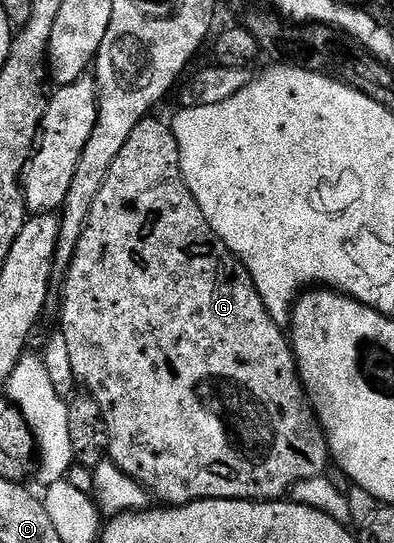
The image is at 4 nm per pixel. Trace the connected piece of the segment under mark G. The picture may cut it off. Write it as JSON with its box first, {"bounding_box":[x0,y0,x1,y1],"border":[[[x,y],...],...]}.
{"bounding_box":[60,117,332,505],"border":[[[148,117],[136,125],[132,137],[128,137],[128,145],[120,149],[120,157],[116,157],[90,211],[90,222],[78,243],[74,262],[68,268],[70,280],[66,283],[66,308],[62,311],[60,332],[68,341],[77,382],[91,399],[98,402],[106,417],[110,430],[109,458],[153,498],[155,495],[162,502],[159,504],[181,505],[201,499],[278,501],[289,496],[298,483],[320,479],[327,474],[332,456],[326,443],[326,433],[314,414],[306,386],[298,376],[298,361],[294,358],[294,348],[287,332],[285,335],[280,324],[271,317],[248,269],[230,252],[228,245],[224,245],[212,225],[208,225],[196,197],[192,197],[182,176],[180,149],[171,124],[154,118]]]}

